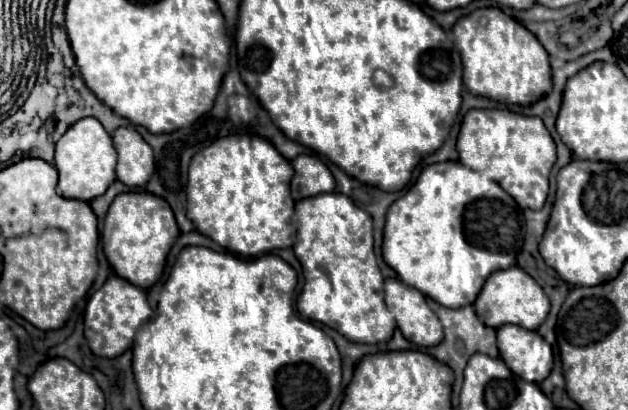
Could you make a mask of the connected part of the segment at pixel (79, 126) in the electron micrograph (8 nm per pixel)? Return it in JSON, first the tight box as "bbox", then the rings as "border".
{"bbox":[55,118,117,202],"border":[[[83,118],[75,122],[57,142],[55,146],[55,168],[59,172],[59,184],[57,192],[63,198],[83,200],[91,202],[93,198],[105,194],[109,184],[115,180],[115,164],[117,164],[117,152],[113,148],[111,136],[105,132],[103,124],[99,120]]]}

